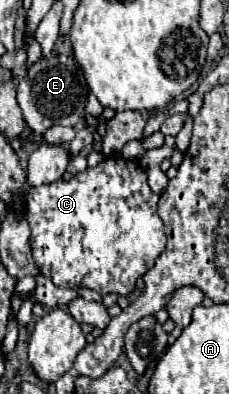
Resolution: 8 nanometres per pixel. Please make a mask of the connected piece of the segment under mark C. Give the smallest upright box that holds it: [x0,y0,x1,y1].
[26,157,166,295]

